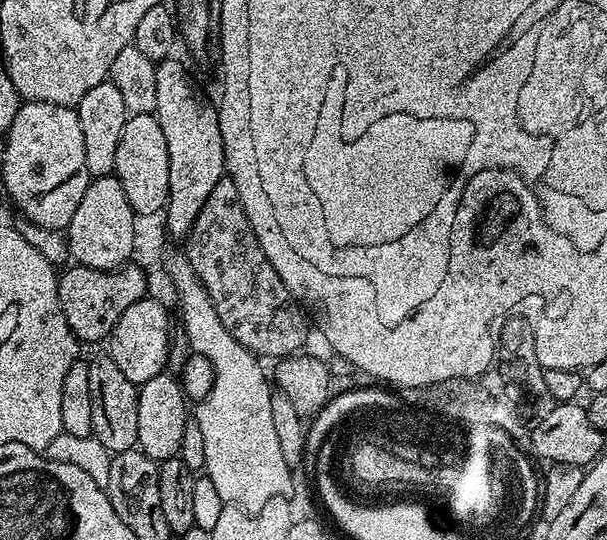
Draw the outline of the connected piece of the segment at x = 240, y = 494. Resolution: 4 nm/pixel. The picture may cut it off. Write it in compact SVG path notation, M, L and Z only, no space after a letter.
M168 246L163 252L163 259L168 273L167 278L173 281L178 295L177 309L181 311L183 317L182 332L186 336L190 350L207 357L213 365L215 374L212 392L199 401L193 411L193 419L201 427L202 438L205 441L205 449L201 453L205 475L213 481L213 486L223 498L224 504L240 507L242 511L252 513L260 511L265 501L290 492L291 475L293 475L293 468L285 463L285 456L281 453L281 441L277 439L277 432L273 429L271 408L273 387L269 382L268 372L266 375L262 367L264 364L257 356L249 349L245 349L245 345L241 345L241 341L237 341L237 337L233 337L229 329L225 329L205 285L201 285L193 265L187 259L186 250L182 246Z

